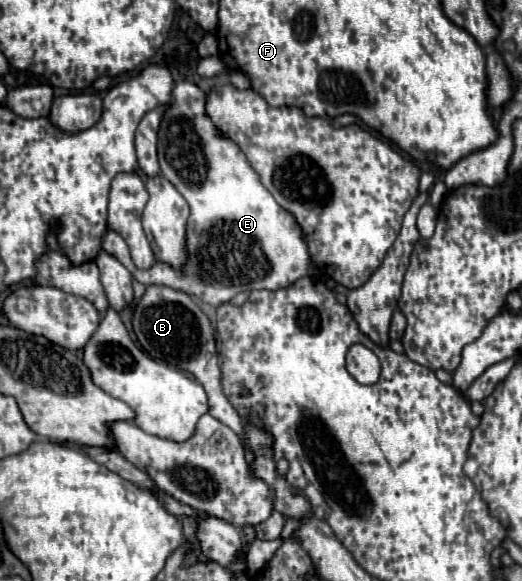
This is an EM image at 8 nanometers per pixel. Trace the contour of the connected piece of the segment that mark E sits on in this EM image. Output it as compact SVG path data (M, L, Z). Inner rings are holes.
M189 80L175 82L159 128L161 176L183 194L191 208L187 222L187 262L181 268L157 262L149 270L133 266L129 270L145 286L157 284L183 290L217 308L231 302L237 292L285 288L297 278L309 276L313 262L293 214L281 210L241 148L223 136L207 116L205 104L207 94L197 84Z

